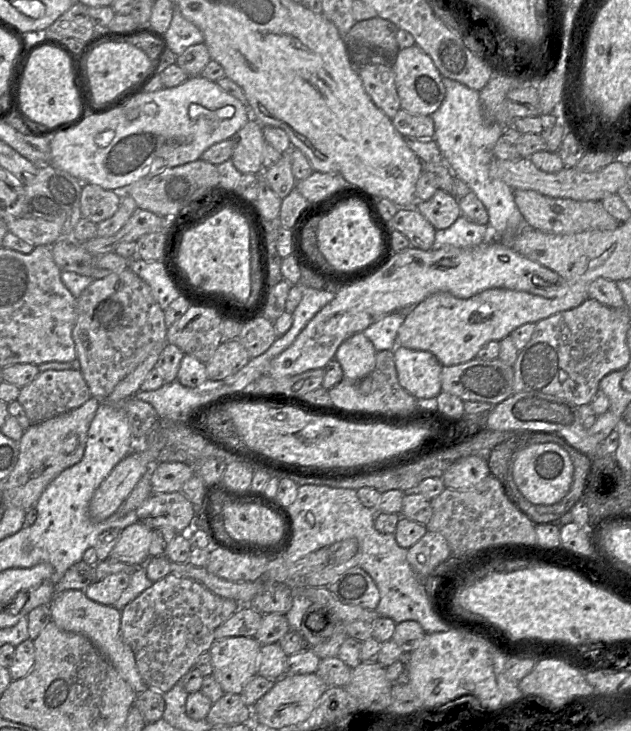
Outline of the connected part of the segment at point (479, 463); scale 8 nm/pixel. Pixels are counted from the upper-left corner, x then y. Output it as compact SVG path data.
M468 456L453 463L442 475L445 488L468 490L490 475L485 456Z

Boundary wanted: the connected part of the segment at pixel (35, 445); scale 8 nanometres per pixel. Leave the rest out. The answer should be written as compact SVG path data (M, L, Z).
M91 397L76 409L40 423L32 423L24 430L18 442L18 461L4 481L14 505L26 511L33 508L50 482L83 458L88 430L100 404L101 400Z

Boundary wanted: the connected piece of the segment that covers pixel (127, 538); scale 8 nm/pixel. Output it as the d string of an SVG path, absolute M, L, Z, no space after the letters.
M139 521L133 523L121 530L108 559L133 566L144 566L151 558L149 554L151 540L152 529Z

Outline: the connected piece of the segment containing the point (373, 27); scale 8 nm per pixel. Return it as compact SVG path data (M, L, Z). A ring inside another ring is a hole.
M379 16L357 21L344 36L352 66L357 71L370 64L391 64L393 68L393 58L400 50L396 40L397 31L394 23Z

